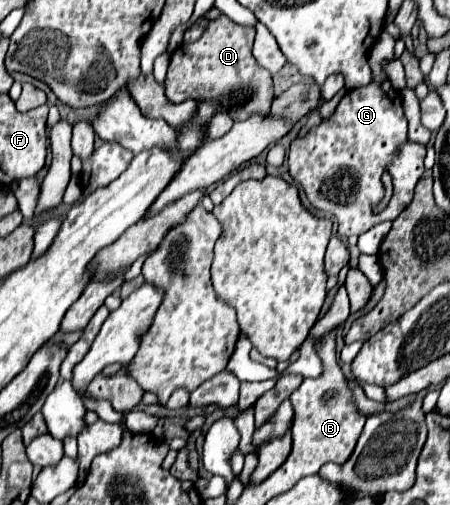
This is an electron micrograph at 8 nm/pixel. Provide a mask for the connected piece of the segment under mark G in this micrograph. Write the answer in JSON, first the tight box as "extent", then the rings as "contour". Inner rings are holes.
{"extent":[287,31,425,237],"contour":[[[383,31],[377,43],[373,45],[371,57],[369,57],[369,65],[373,69],[373,81],[367,87],[349,89],[341,99],[341,103],[337,105],[335,113],[323,119],[317,127],[311,127],[305,137],[293,139],[287,153],[291,177],[305,189],[307,199],[315,209],[325,211],[337,219],[339,237],[361,235],[381,221],[393,221],[395,217],[399,217],[405,205],[409,205],[409,201],[413,199],[413,189],[425,173],[425,167],[423,167],[425,145],[407,141],[407,119],[401,107],[401,91],[397,91],[381,71],[381,61],[393,59],[393,45],[395,45],[395,39],[387,31]],[[385,169],[391,171],[391,177],[393,177],[393,195],[387,207],[381,213],[375,213],[373,207],[381,203],[381,199],[385,197],[385,187],[381,181],[381,175]]]}

